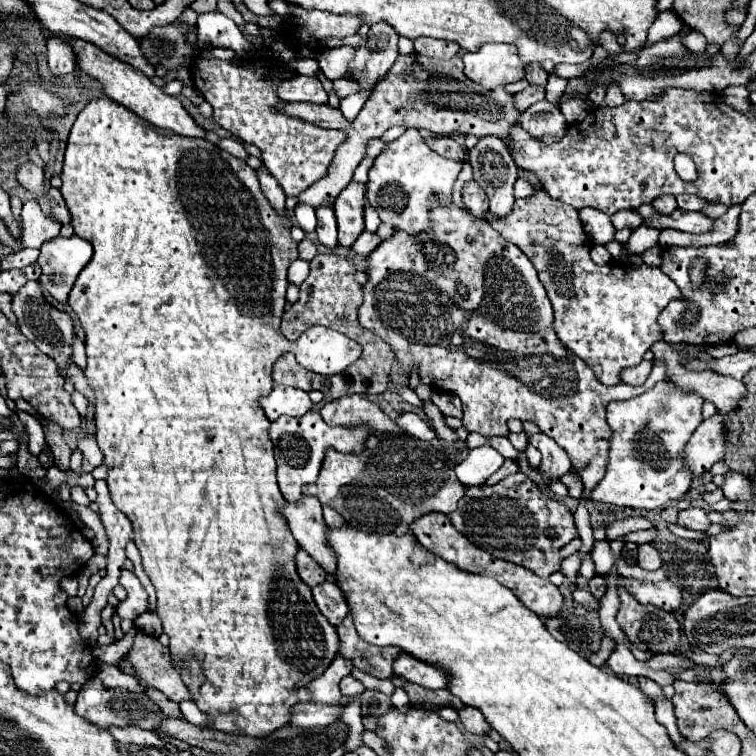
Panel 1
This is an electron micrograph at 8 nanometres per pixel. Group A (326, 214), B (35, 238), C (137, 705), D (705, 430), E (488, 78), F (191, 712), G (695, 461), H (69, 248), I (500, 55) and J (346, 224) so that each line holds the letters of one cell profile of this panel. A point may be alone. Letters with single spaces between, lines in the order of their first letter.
A
B
C
D G
E I
F
H
J

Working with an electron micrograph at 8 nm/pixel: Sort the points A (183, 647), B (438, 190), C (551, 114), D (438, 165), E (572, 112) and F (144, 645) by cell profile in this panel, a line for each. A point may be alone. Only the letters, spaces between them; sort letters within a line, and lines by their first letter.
A
B D
C
E
F

